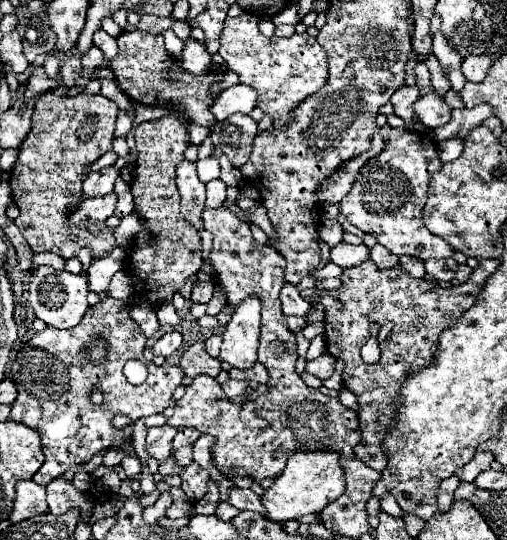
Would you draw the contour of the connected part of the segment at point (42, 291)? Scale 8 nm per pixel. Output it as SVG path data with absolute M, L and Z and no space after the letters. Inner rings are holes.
M38 267L30 283L30 303L34 307L34 315L42 319L46 325L54 325L58 329L72 329L74 325L80 323L82 315L88 309L86 295L88 283L84 273L72 275L68 271L56 271L54 267Z

